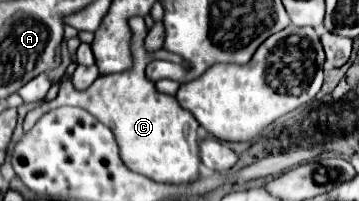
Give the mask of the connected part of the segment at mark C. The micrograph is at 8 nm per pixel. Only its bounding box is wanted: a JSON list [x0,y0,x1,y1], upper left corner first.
[23,16,199,184]

